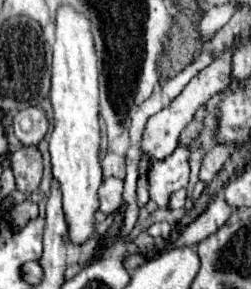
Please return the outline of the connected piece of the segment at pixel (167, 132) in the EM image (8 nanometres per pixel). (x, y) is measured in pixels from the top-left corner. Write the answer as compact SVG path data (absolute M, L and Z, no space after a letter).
M230 45L226 51L222 51L220 57L218 57L210 67L206 67L204 71L200 71L200 73L184 87L184 91L182 91L166 109L158 111L156 115L152 115L152 117L146 121L146 127L144 127L144 131L142 131L142 141L140 141L140 151L142 151L140 161L138 161L138 173L140 173L140 177L146 179L146 173L150 171L152 159L164 161L164 159L176 149L176 145L178 145L178 135L180 135L182 129L192 121L194 111L196 111L198 107L202 107L214 93L220 93L220 91L224 91L224 87L228 87L230 77L232 77L232 65L230 65L230 61L232 61L232 51L234 51L234 45Z

